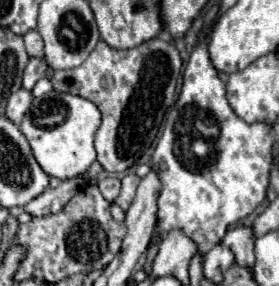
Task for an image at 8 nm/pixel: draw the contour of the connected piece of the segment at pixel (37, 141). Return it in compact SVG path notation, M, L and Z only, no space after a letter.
M48 92L36 98L20 124L20 130L28 138L32 146L32 154L40 168L48 176L56 176L60 180L74 178L78 174L84 174L88 166L96 160L94 152L94 134L100 128L100 110L94 102L68 94L68 92Z

